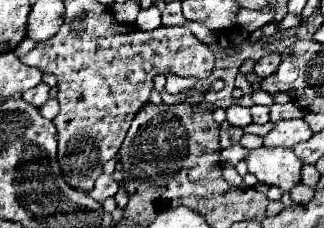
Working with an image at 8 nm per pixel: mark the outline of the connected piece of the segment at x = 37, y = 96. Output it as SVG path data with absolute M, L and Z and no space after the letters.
M42 81L42 83L38 83L38 87L32 87L30 91L24 91L22 99L24 99L26 103L30 103L30 105L40 107L40 105L48 99L48 91L50 91L50 87Z

